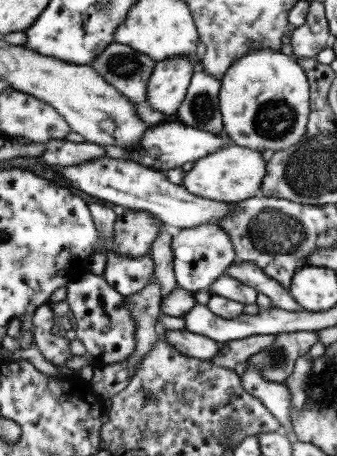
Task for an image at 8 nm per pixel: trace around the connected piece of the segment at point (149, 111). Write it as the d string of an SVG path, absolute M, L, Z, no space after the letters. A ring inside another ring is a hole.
M113 42L113 44L109 44L109 46L95 58L93 68L95 68L95 72L97 72L101 78L105 78L105 82L109 82L119 94L123 94L129 102L135 102L135 104L137 104L135 110L137 110L137 116L139 116L143 122L147 122L147 124L151 124L151 126L165 122L165 114L153 110L153 108L147 104L147 96L145 96L149 76L151 76L151 72L153 72L153 68L155 68L155 62L153 62L149 56L139 54L139 52L135 52L135 50L131 50L131 48L123 46L123 44L115 44L115 42Z

